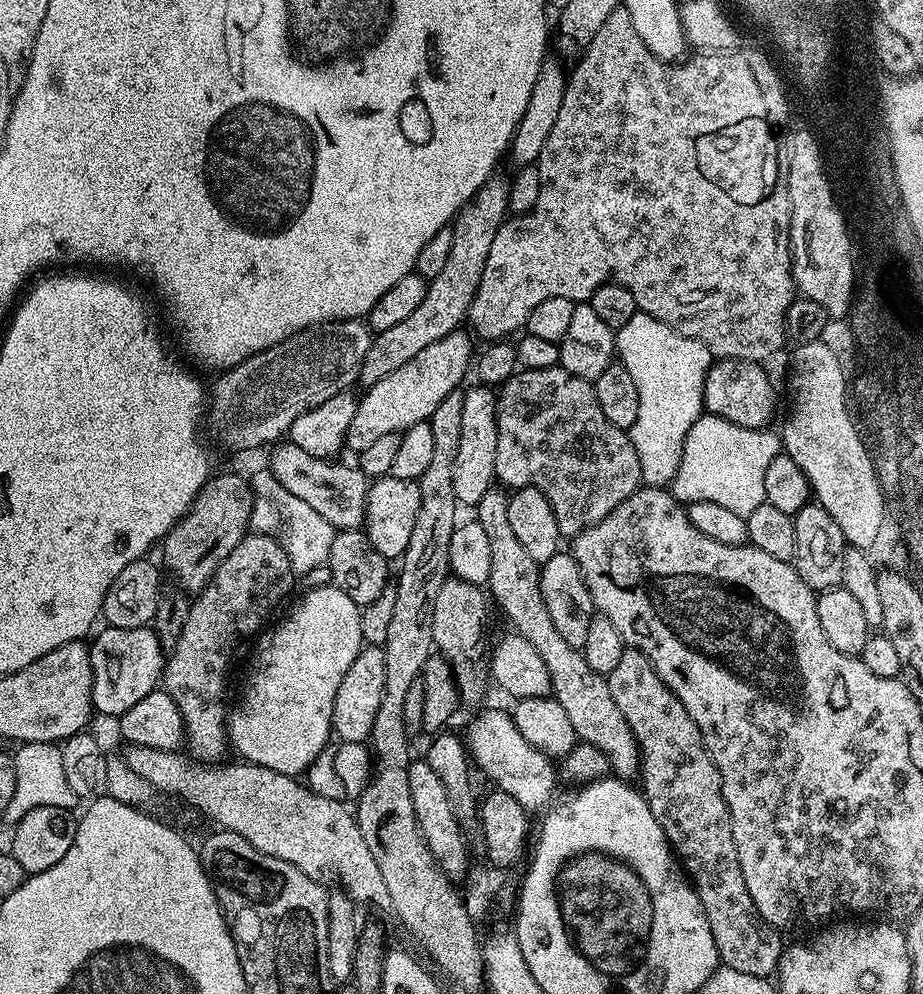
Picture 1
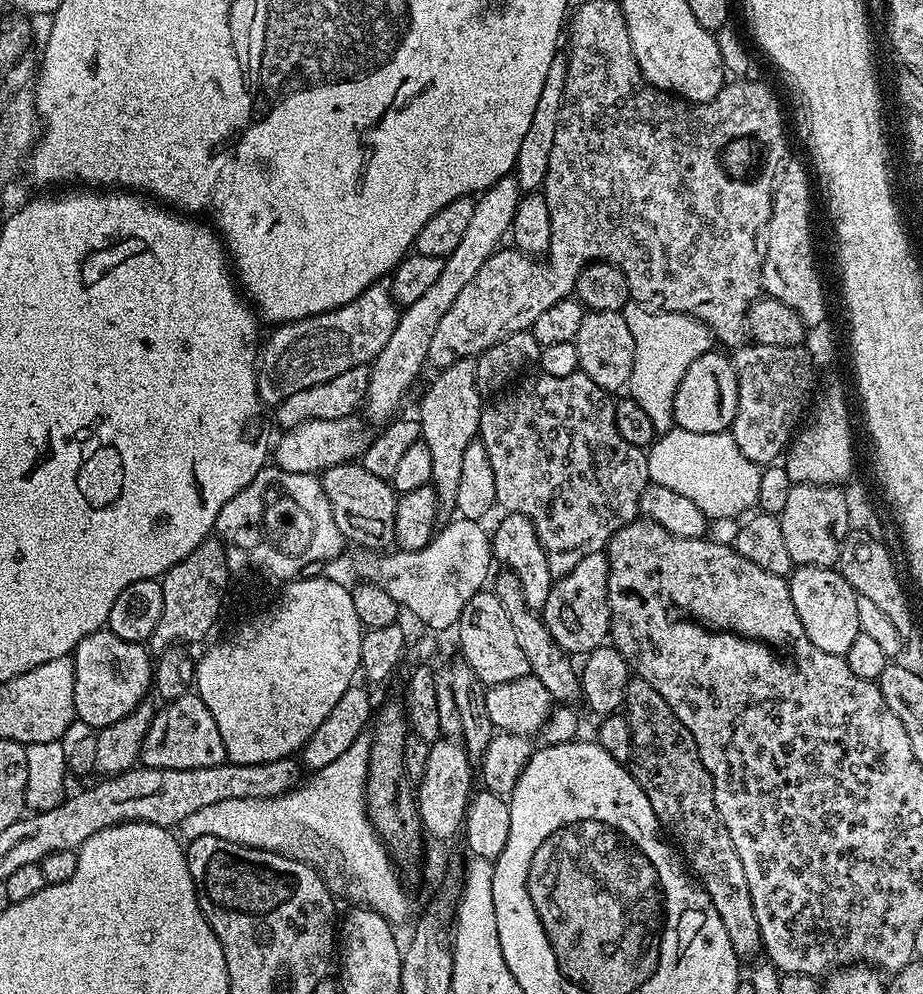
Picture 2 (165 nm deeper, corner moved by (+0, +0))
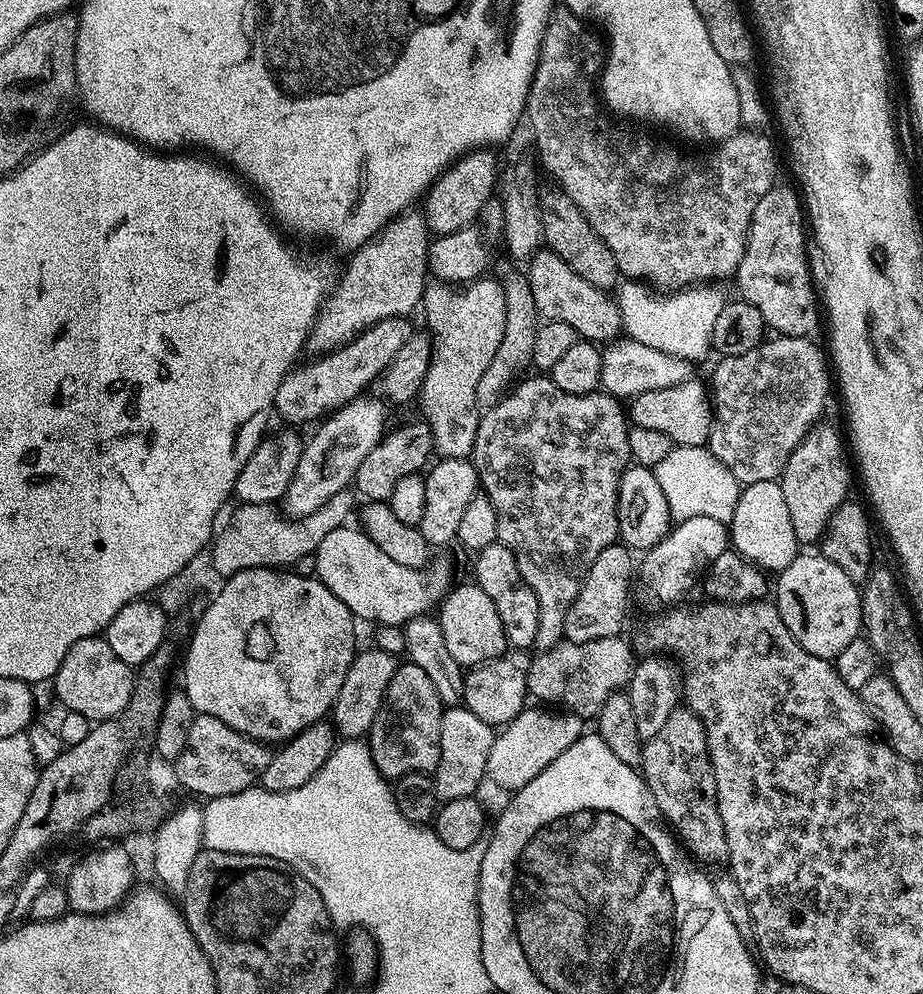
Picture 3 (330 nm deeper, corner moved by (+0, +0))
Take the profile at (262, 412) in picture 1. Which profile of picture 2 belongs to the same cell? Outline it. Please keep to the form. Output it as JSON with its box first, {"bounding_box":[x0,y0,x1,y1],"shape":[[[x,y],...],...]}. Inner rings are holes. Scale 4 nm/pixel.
{"bounding_box":[256,282,398,405],"shape":[[[377,282],[346,306],[279,325],[273,331],[276,333],[263,341],[256,361],[256,389],[261,405],[278,405],[290,394],[298,394],[298,390],[330,382],[330,378],[338,378],[338,374],[346,374],[351,368],[371,365],[390,334],[394,334],[397,315],[398,306],[387,287]]]}

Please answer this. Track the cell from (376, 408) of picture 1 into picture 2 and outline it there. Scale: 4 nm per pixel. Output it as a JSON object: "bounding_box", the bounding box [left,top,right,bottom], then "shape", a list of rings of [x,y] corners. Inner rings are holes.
{"bounding_box":[274,418,369,474],"shape":[[[356,418],[302,422],[287,429],[283,435],[284,437],[274,444],[274,464],[290,474],[322,474],[327,468],[355,461],[363,457],[369,441]]]}

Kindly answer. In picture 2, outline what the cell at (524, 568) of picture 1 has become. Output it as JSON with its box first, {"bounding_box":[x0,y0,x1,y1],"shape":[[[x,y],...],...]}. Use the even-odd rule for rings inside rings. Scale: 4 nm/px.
{"bounding_box":[494,570,581,706],"shape":[[[504,570],[501,573],[494,585],[494,591],[502,602],[502,606],[506,606],[506,614],[510,614],[510,623],[514,625],[514,635],[518,637],[518,646],[522,646],[522,654],[526,654],[526,662],[530,662],[531,675],[536,676],[538,682],[542,682],[542,686],[546,686],[553,701],[567,706],[574,702],[571,700],[579,701],[581,699],[580,677],[577,669],[572,669],[573,657],[552,641],[550,630],[544,625],[543,619],[524,604],[520,584],[517,583],[511,571]]]}

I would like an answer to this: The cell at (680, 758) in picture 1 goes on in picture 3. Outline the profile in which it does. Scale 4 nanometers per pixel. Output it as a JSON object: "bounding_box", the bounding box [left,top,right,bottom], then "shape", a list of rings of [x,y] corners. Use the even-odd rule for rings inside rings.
{"bounding_box":[638,706,728,865],"shape":[[[686,706],[675,708],[670,714],[670,718],[666,718],[666,726],[662,726],[662,730],[658,730],[658,734],[654,734],[654,738],[643,741],[641,762],[638,768],[648,784],[650,794],[654,794],[654,802],[658,806],[660,815],[664,817],[667,827],[681,841],[685,840],[683,843],[686,845],[687,851],[697,861],[705,860],[708,864],[723,865],[728,859],[726,830],[722,826],[722,814],[718,814],[716,779],[706,746],[706,730],[700,719]]]}

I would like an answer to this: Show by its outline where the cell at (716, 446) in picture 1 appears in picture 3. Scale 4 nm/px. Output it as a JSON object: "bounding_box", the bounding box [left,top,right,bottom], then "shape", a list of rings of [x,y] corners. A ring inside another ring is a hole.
{"bounding_box":[654,446,742,522],"shape":[[[673,446],[670,454],[658,462],[654,471],[658,486],[662,486],[662,494],[666,494],[666,502],[677,521],[705,516],[728,522],[734,514],[742,485],[734,478],[734,474],[730,474],[730,470],[726,470],[726,466],[722,466],[722,462],[718,462],[718,458],[714,458],[707,447]]]}

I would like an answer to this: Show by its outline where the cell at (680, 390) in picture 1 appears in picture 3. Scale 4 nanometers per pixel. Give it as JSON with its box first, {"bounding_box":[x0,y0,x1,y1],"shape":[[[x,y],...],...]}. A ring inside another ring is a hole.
{"bounding_box":[614,279,726,362],"shape":[[[625,279],[614,299],[620,305],[620,321],[627,339],[646,342],[646,346],[654,346],[654,350],[662,350],[683,360],[699,362],[712,352],[714,318],[722,314],[726,303],[726,296],[716,288],[719,287],[685,286],[669,291],[665,295],[668,297],[660,300],[661,293],[647,283]]]}

